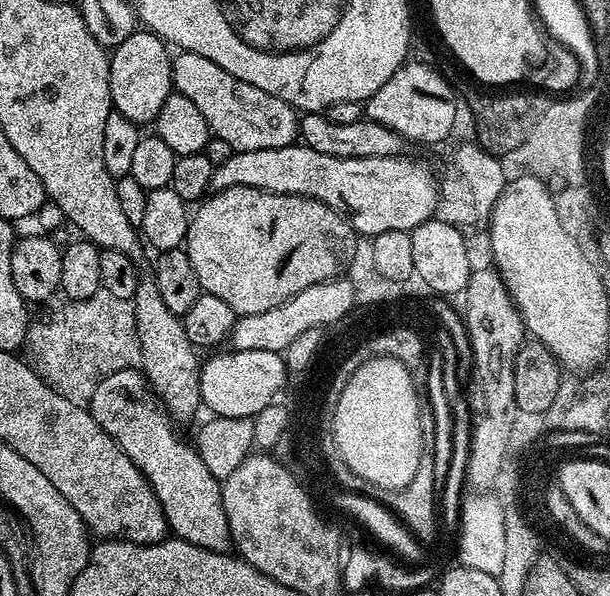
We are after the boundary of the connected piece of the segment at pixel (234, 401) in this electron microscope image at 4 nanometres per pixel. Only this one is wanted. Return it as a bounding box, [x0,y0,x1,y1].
[200,349,288,421]

